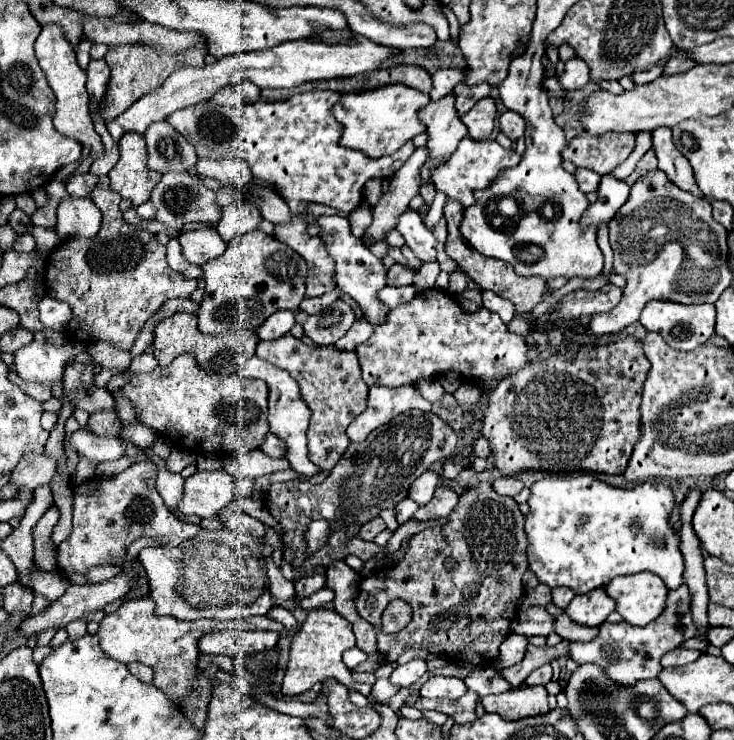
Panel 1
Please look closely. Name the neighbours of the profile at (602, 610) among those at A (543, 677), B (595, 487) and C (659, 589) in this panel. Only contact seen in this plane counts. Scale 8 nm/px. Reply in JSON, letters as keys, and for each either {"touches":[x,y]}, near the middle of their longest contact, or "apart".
{"A":"apart","B":{"touches":[590,590]},"C":{"touches":[610,597]}}

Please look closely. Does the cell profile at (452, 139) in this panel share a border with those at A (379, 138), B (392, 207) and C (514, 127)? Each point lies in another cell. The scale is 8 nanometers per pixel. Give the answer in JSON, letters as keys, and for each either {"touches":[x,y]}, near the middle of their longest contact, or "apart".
{"A":{"touches":[418,115]},"B":{"touches":[424,163]},"C":"apart"}

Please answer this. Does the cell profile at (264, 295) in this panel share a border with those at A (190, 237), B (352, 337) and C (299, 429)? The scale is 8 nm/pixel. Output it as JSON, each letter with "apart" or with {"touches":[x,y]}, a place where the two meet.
{"A":{"touches":[217,256]},"B":"apart","C":"apart"}

